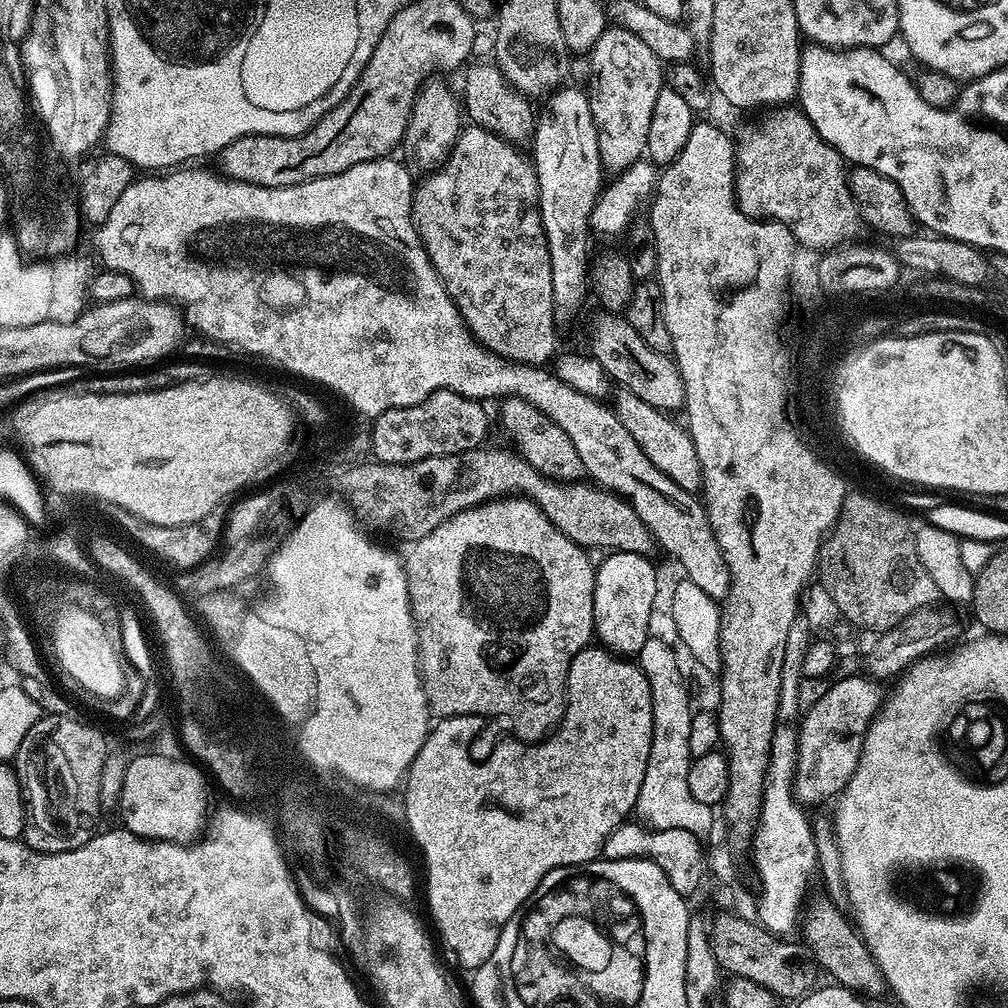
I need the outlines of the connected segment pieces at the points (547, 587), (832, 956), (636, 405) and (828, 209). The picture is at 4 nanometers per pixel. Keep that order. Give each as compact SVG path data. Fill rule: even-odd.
M499 498L490 500L482 504L476 505L475 508L467 508L458 514L454 514L446 522L442 522L434 530L430 530L430 534L426 534L421 540L411 541L408 557L403 557L404 573L408 579L408 598L412 607L412 621L416 624L416 659L420 666L420 680L424 684L424 694L428 699L429 709L437 717L445 716L483 716L491 718L491 716L505 716L512 723L515 739L525 742L539 742L549 735L559 725L560 718L564 714L564 705L566 703L566 689L568 687L568 671L570 670L570 662L586 647L589 647L594 640L594 582L596 581L596 570L594 560L591 560L589 553L581 548L576 541L566 538L566 534L562 534L562 530L558 530L558 526L554 526L554 522L550 522L550 518L546 518L546 514L542 514L542 510L527 498Z
M827 894L819 895L812 901L809 899L802 912L804 947L811 952L812 959L816 961L817 965L823 971L825 968L833 976L829 977L837 985L851 989L856 994L863 994L865 997L885 995L884 976L877 970L876 963L869 956L868 949L864 947L864 942L860 939L860 933L856 931L853 921L845 913L845 917L840 913L841 909Z
M617 387L615 391L616 397L610 400L610 407L616 413L618 422L622 422L622 426L626 426L626 430L633 436L634 442L638 442L638 446L642 446L642 454L646 454L646 458L650 458L650 462L654 462L654 466L658 466L658 470L662 470L662 474L666 474L666 478L670 478L678 486L682 486L682 490L693 494L699 493L702 481L698 450L691 436L688 435L687 427L680 425L679 428L668 417L671 415L667 411L642 402L642 398L638 398L638 394L621 387Z
M776 106L769 112L772 113L762 117L757 124L746 125L740 132L740 140L738 136L735 141L734 183L737 204L747 216L787 224L801 249L813 248L824 254L855 241L862 229L862 221L849 189L844 158L820 137L808 115L799 107Z

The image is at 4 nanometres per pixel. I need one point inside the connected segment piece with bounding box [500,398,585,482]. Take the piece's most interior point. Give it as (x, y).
(541, 443)

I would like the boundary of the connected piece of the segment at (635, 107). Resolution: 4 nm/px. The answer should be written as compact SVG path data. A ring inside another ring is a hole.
M619 26L607 27L602 37L594 44L588 54L590 70L586 78L586 91L595 132L598 134L598 150L601 167L608 173L619 174L636 160L643 157L648 145L650 118L653 117L655 99L664 87L662 81L662 62L653 51L633 32Z

